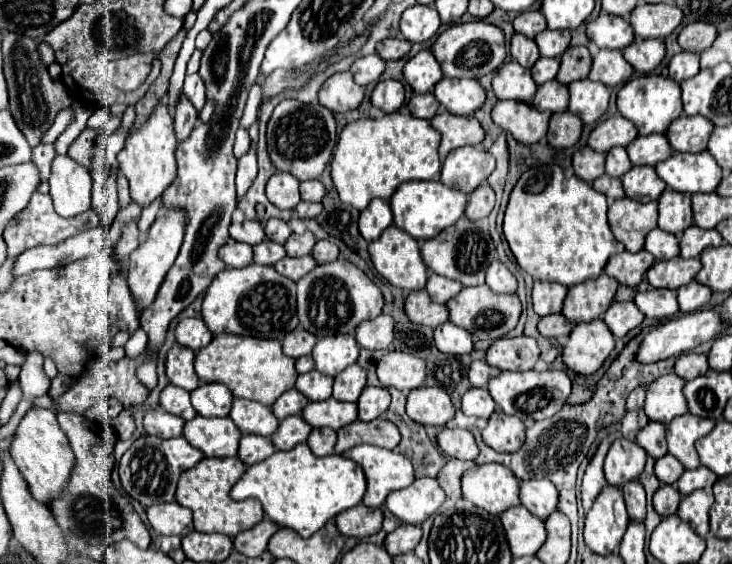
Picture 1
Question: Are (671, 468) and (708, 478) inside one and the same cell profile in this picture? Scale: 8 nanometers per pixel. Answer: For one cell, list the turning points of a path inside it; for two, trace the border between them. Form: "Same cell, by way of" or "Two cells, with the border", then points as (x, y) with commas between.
Two cells, with the border (676, 485), (676, 483), (679, 481), (679, 478), (681, 477), (681, 474), (683, 474), (683, 472), (686, 469)

